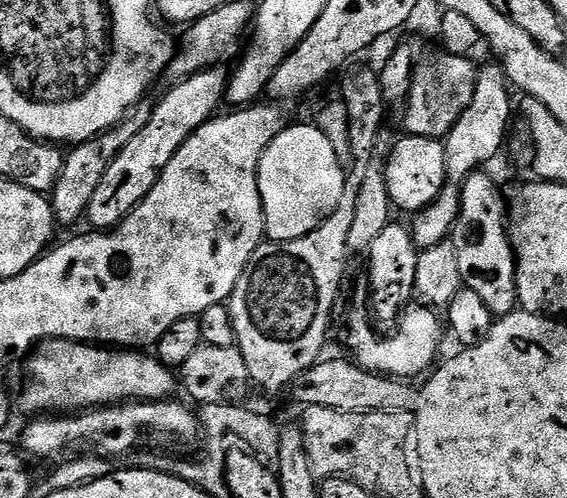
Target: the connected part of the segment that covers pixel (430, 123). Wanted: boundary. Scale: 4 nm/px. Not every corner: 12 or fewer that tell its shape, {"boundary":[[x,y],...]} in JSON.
{"boundary":[[466,55],[415,64],[403,131],[442,140],[475,92]]}

